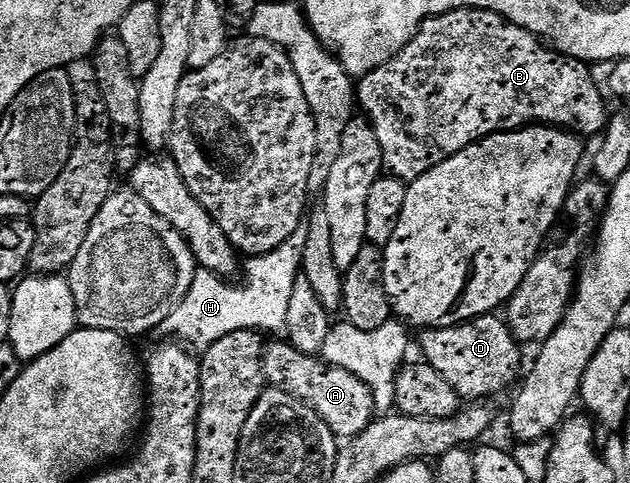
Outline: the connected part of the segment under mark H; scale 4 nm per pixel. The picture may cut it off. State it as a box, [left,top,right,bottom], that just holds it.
[161,234,306,346]

